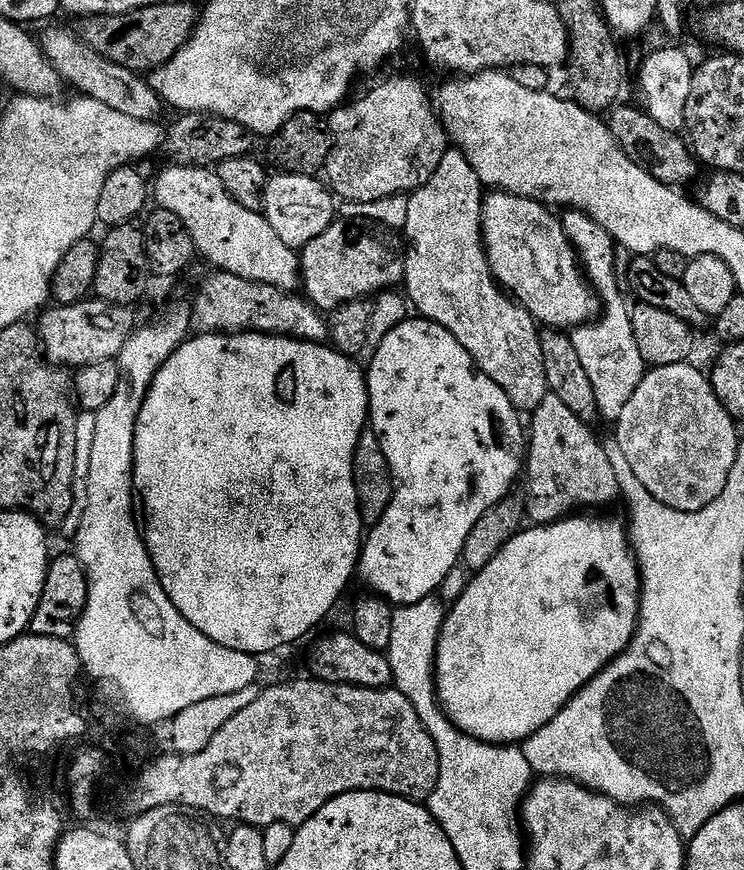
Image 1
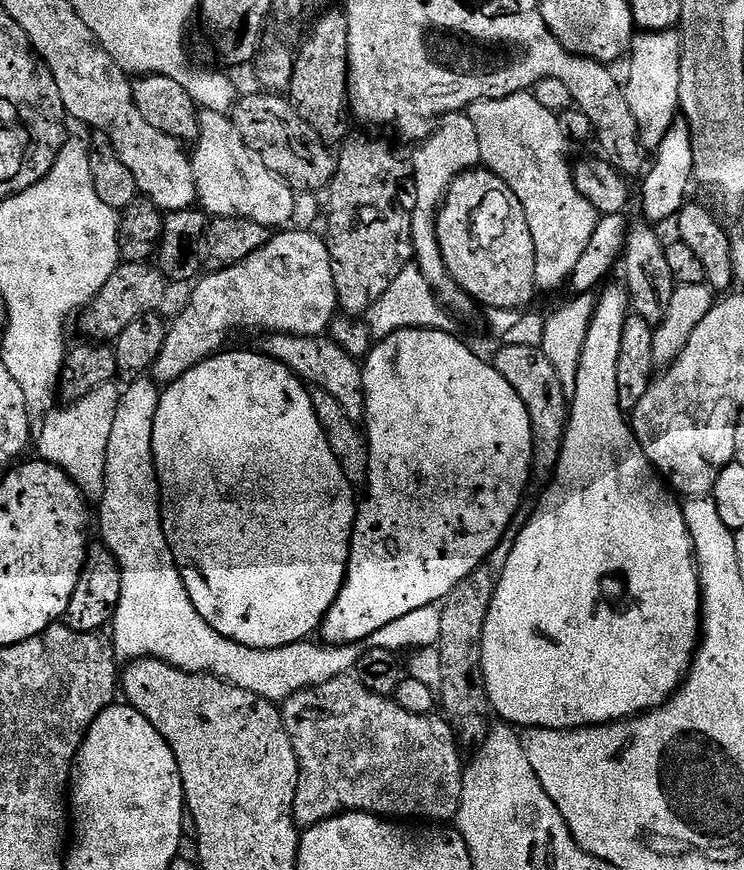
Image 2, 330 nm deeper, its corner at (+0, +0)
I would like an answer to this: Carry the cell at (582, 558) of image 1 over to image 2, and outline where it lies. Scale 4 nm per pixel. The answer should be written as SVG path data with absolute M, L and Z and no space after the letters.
M619 283L611 284L599 293L594 318L582 346L582 358L578 362L574 395L570 398L568 430L564 434L560 460L547 485L549 488L545 490L544 497L536 500L536 508L531 518L514 542L504 568L498 572L494 598L490 602L486 626L482 630L482 670L491 711L495 715L497 712L504 719L501 721L505 725L515 726L520 730L591 728L598 724L614 724L617 720L630 720L634 716L652 711L653 708L661 708L684 683L702 635L700 569L696 566L696 551L690 538L690 530L686 526L684 509L681 501L673 495L667 483L646 458L642 446L632 433L632 425L618 402L618 353L622 346L624 318L630 312L630 301L627 287Z

